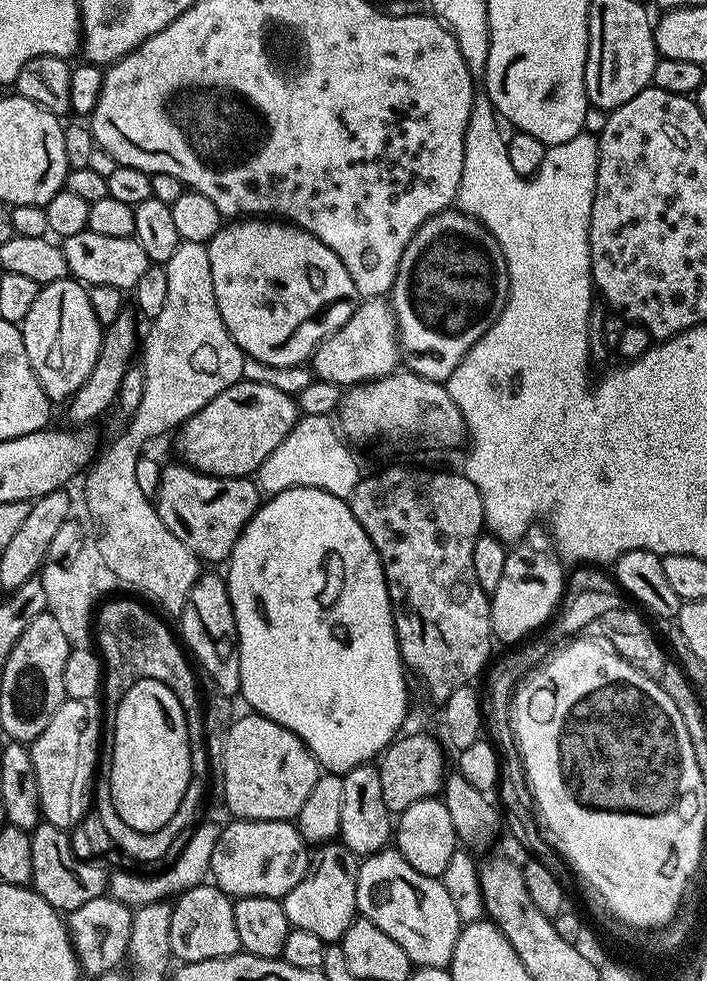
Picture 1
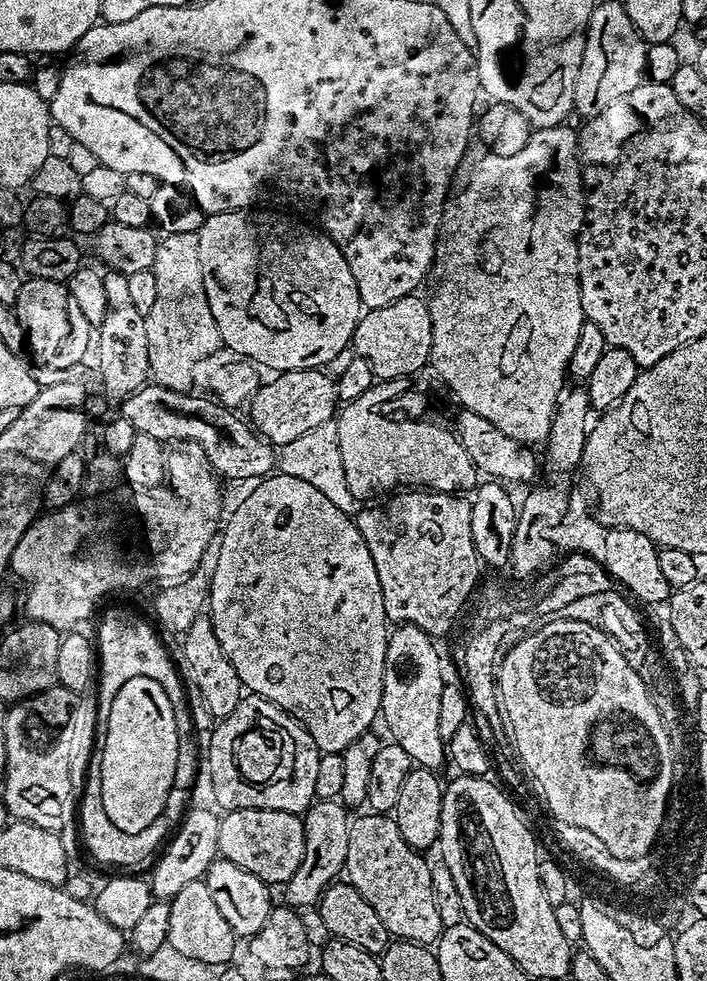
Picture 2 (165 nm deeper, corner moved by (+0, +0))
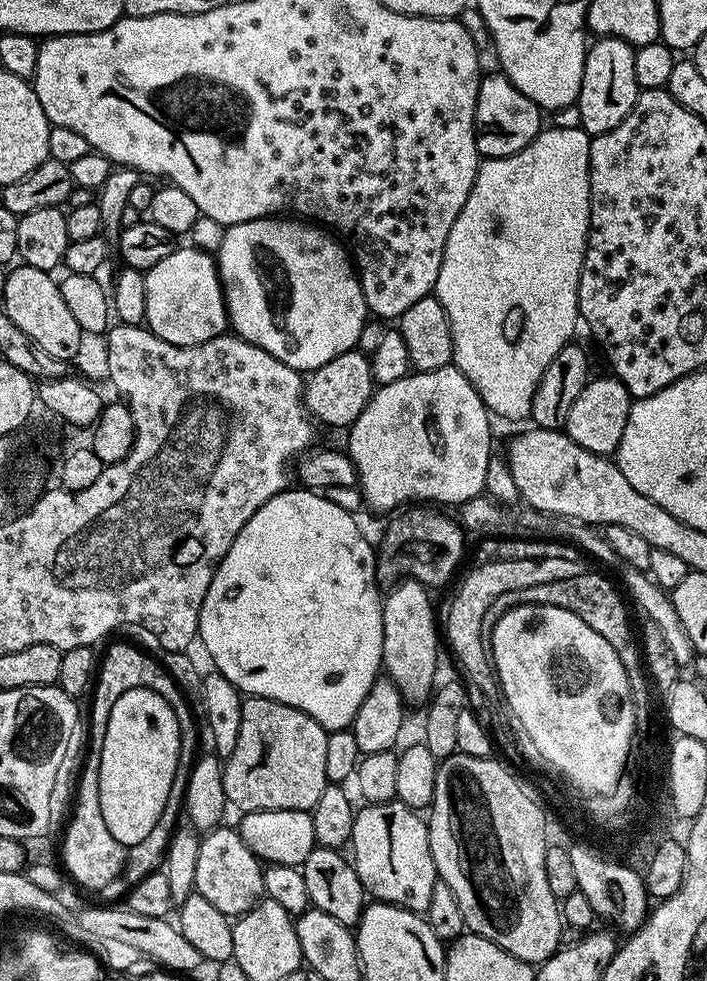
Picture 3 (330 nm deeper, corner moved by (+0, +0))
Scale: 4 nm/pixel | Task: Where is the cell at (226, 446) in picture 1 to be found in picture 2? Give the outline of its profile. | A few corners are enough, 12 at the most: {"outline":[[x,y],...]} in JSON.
{"outline":[[299,368],[261,383],[250,423],[274,446],[338,412],[336,381]]}

